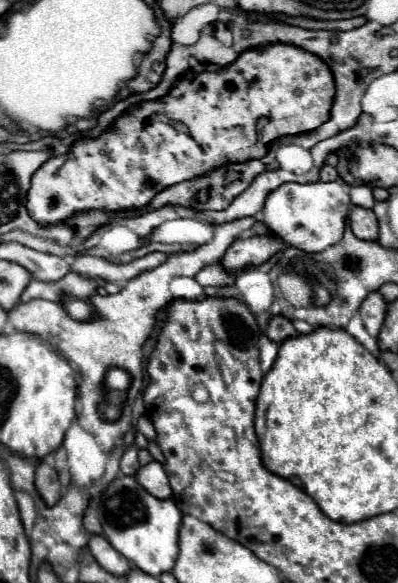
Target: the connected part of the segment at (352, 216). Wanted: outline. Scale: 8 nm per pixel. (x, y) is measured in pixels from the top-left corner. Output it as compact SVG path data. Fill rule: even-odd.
M352 206L348 214L348 222L352 232L362 240L376 240L378 238L378 220L370 208Z

